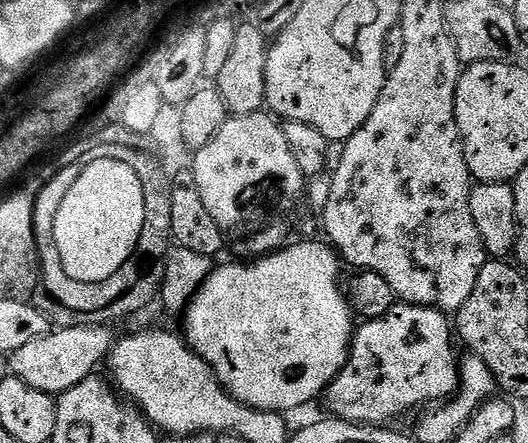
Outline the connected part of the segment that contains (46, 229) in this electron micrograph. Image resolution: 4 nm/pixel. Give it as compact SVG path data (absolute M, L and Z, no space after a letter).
M84 154L80 163L67 166L46 182L40 193L36 195L36 205L34 206L34 230L40 255L43 291L48 291L62 307L69 308L72 312L81 312L81 314L106 310L112 302L122 298L140 280L142 275L142 268L139 268L136 262L129 262L122 266L122 270L118 270L118 274L110 274L110 278L106 278L102 282L78 282L74 278L70 278L70 274L66 274L66 270L62 266L58 254L58 242L54 242L54 214L58 214L56 208L62 207L62 201L66 199L66 193L69 192L70 186L74 186L74 182L78 182L84 165L92 161L93 158L93 154Z

